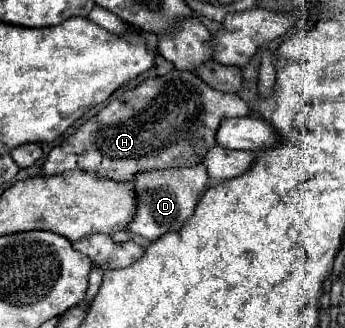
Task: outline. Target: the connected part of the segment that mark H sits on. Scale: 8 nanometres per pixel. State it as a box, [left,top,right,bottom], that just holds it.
[41,69,249,181]

